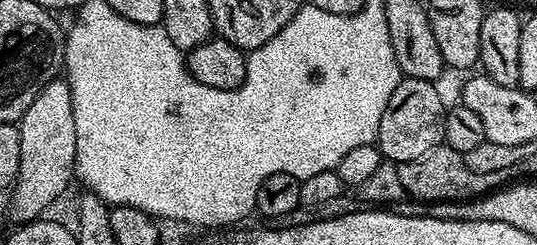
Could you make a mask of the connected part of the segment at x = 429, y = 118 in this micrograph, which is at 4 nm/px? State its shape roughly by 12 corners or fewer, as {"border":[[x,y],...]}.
{"border":[[403,77],[381,115],[379,152],[406,163],[444,144],[434,81]]}

